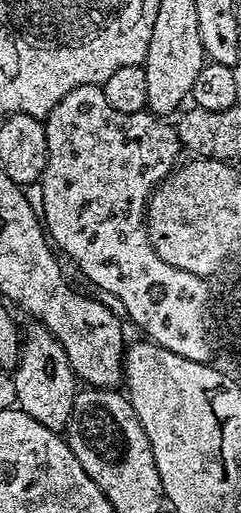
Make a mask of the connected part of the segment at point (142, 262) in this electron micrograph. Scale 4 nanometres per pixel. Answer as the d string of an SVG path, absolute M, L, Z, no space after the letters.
M96 84L76 86L76 90L64 94L64 98L60 98L60 102L56 102L56 106L52 106L52 110L45 116L44 123L46 126L46 137L48 138L48 162L40 181L40 189L42 188L40 216L44 221L45 231L48 233L53 247L63 257L66 255L100 291L107 292L110 296L115 296L122 303L123 309L121 308L121 311L123 313L126 311L130 315L131 322L136 327L143 328L150 335L147 337L153 343L159 344L162 348L172 350L184 358L195 360L202 364L207 357L208 347L212 345L210 328L206 325L206 315L210 312L210 288L206 285L209 283L203 277L192 274L188 270L180 270L179 268L168 266L168 262L164 262L164 258L160 258L160 254L156 254L156 250L146 233L146 204L150 201L150 196L154 193L154 189L174 171L179 163L178 152L181 153L183 151L183 146L178 140L177 127L169 119L155 116L149 110L137 112L136 114L124 114L120 110L115 110L112 106L108 106L108 98L104 98L101 87Z

